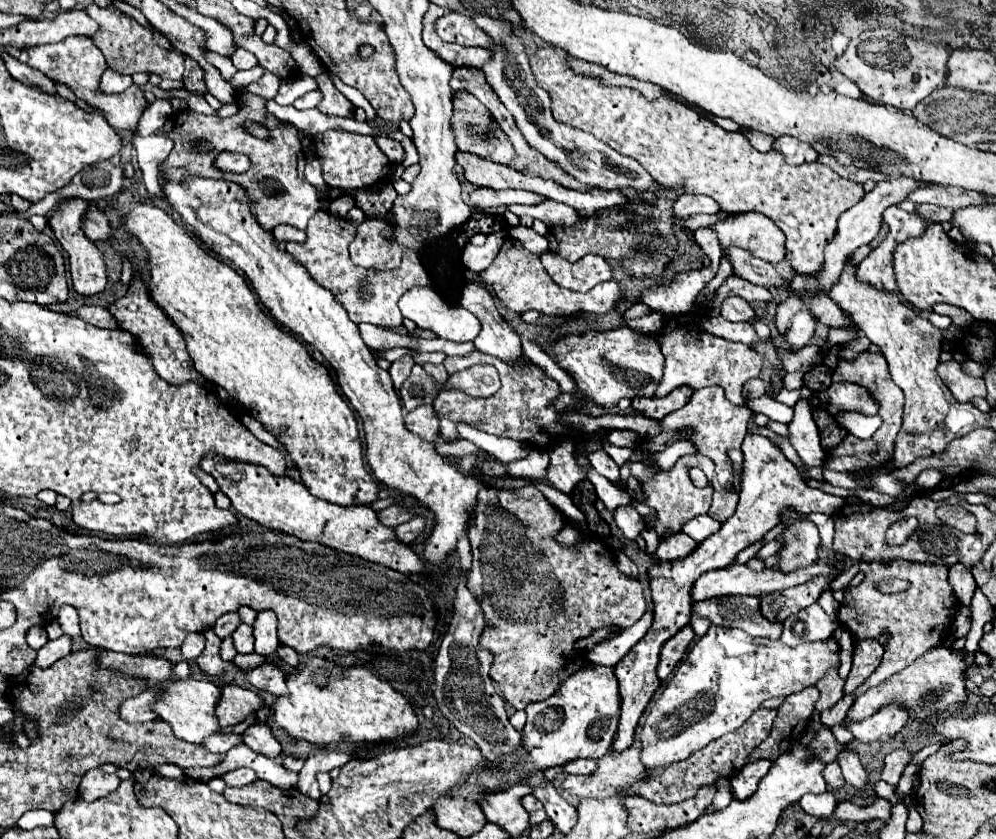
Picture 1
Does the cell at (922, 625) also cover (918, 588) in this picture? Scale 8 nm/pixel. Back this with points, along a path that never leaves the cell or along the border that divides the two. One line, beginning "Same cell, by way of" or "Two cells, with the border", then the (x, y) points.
Same cell, by way of (926, 593)

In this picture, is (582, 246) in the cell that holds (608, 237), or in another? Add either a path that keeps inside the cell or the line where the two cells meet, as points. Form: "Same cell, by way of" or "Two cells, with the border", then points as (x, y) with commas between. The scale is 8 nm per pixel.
Same cell, by way of (595, 247)

